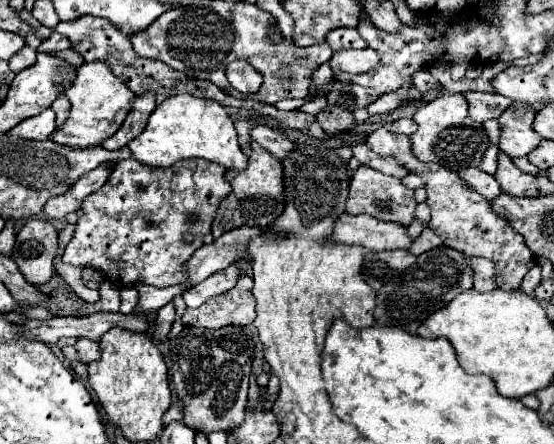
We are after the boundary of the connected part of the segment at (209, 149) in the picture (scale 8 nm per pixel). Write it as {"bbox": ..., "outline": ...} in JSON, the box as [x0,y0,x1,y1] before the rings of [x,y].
{"bbox":[129,95,247,169],"outline":[[[173,95],[165,99],[149,117],[145,131],[129,145],[131,155],[149,167],[171,167],[173,163],[189,157],[207,159],[227,169],[245,169],[247,157],[237,143],[237,133],[227,109],[213,99],[199,99],[193,95]]]}

